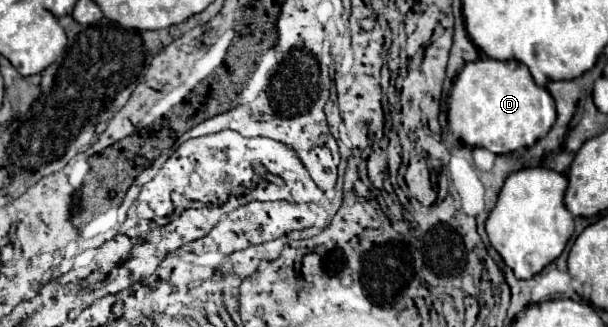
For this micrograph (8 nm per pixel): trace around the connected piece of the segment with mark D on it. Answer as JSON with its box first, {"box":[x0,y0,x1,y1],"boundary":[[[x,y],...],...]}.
{"box":[448,57,556,155],"boundary":[[[482,57],[458,73],[448,99],[450,133],[470,145],[504,155],[520,147],[530,147],[542,139],[556,121],[552,95],[536,85],[528,67],[520,61],[500,61]]]}

